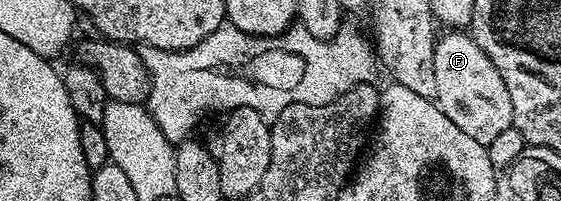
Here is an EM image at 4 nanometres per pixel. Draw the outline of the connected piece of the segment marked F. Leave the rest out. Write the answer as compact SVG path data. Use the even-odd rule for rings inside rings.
M450 29L437 40L435 63L437 90L435 100L452 125L468 133L472 141L490 143L504 129L513 127L512 97L508 97L508 85L492 65L488 53L476 45L476 41L465 30Z

